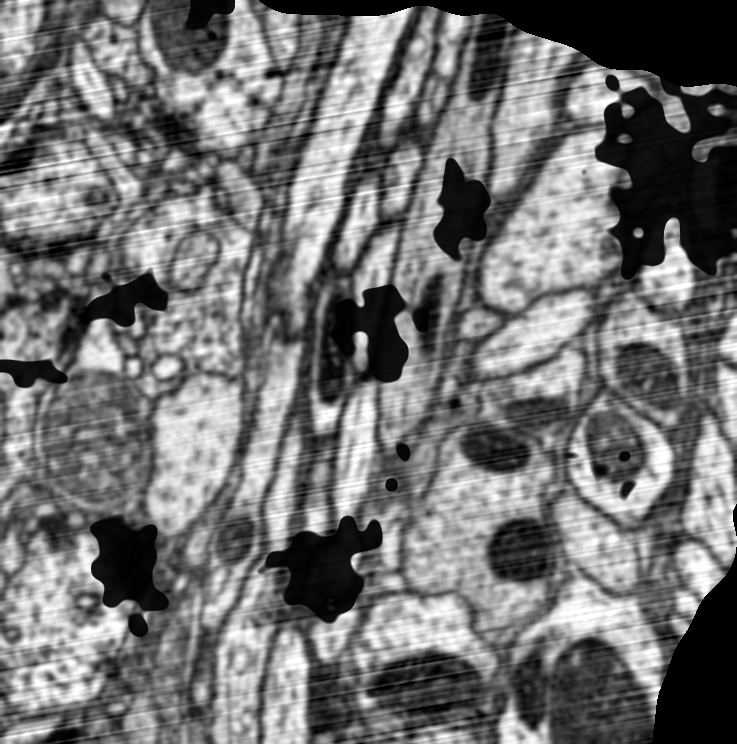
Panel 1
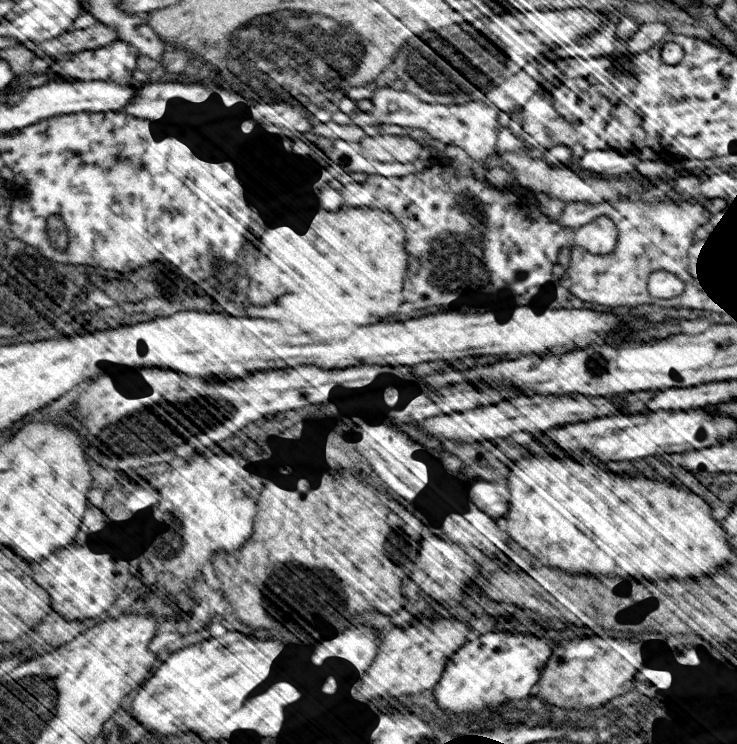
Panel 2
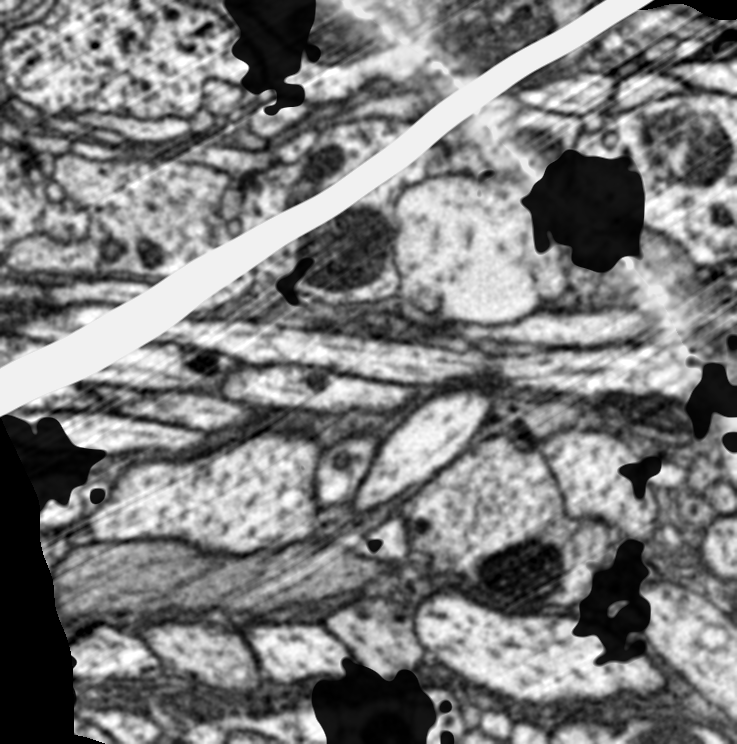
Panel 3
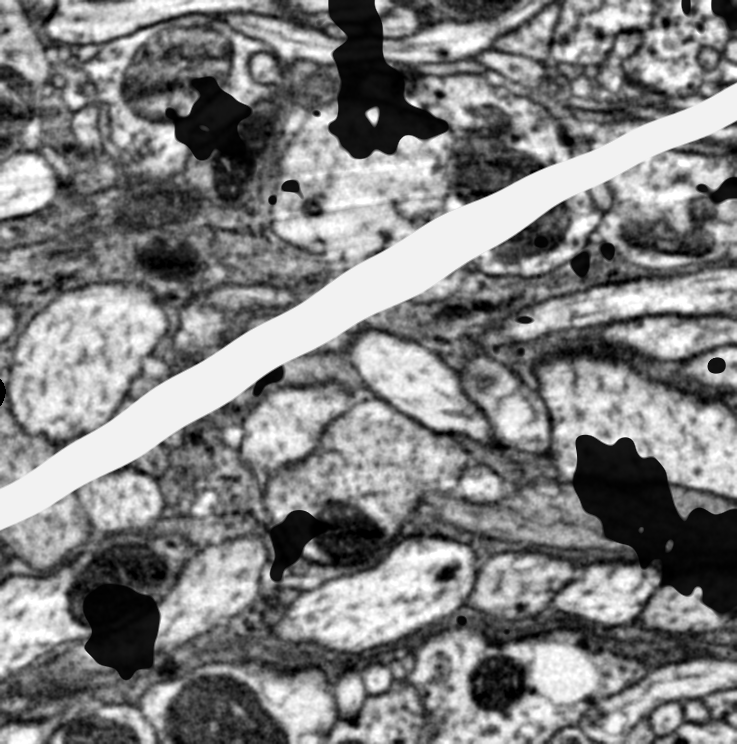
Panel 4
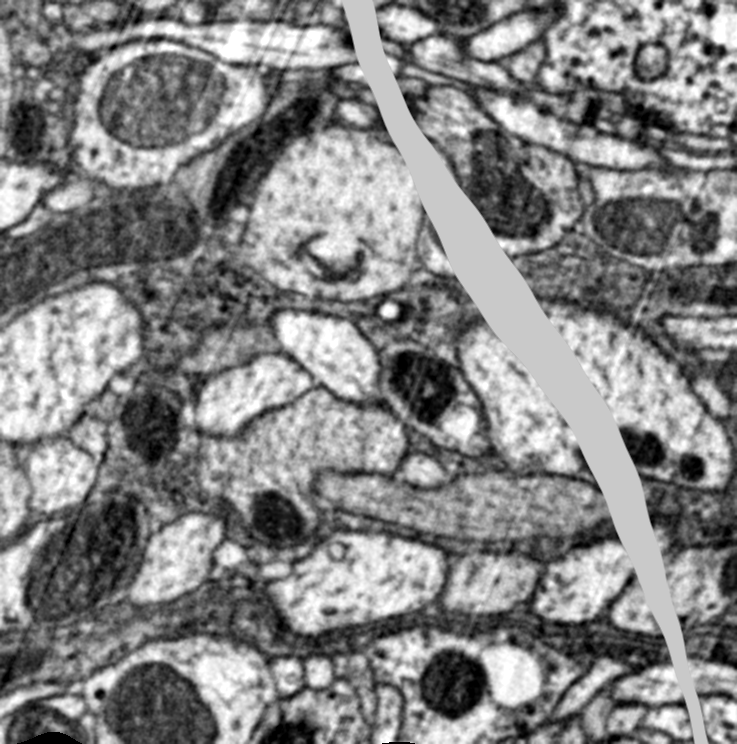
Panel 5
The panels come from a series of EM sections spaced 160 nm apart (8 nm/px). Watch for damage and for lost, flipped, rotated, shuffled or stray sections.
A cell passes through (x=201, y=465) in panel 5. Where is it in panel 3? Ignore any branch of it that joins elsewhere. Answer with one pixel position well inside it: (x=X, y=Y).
(x=494, y=516)

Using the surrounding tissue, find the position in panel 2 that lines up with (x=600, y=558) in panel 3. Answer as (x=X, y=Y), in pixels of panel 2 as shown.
(x=215, y=573)

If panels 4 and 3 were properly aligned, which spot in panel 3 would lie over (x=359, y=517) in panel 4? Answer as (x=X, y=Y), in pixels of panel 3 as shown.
(x=518, y=549)

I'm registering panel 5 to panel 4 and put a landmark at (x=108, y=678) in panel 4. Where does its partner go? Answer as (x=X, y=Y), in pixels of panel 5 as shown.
(x=55, y=668)

